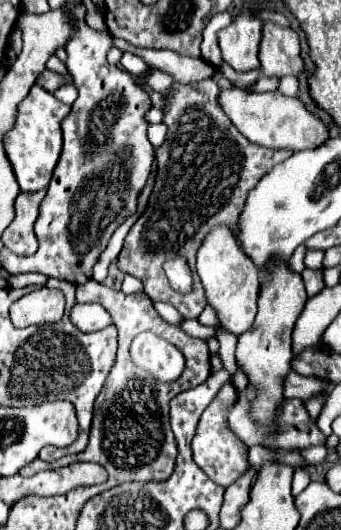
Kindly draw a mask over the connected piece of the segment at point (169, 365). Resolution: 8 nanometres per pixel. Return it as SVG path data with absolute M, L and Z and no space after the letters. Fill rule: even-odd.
M140 332L130 346L132 362L154 380L172 382L184 370L184 354L152 332Z

